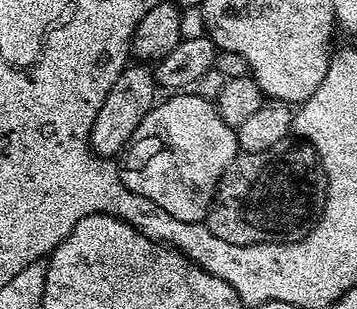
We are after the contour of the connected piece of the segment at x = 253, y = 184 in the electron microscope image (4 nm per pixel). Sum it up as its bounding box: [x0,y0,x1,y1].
[206,140,328,246]

